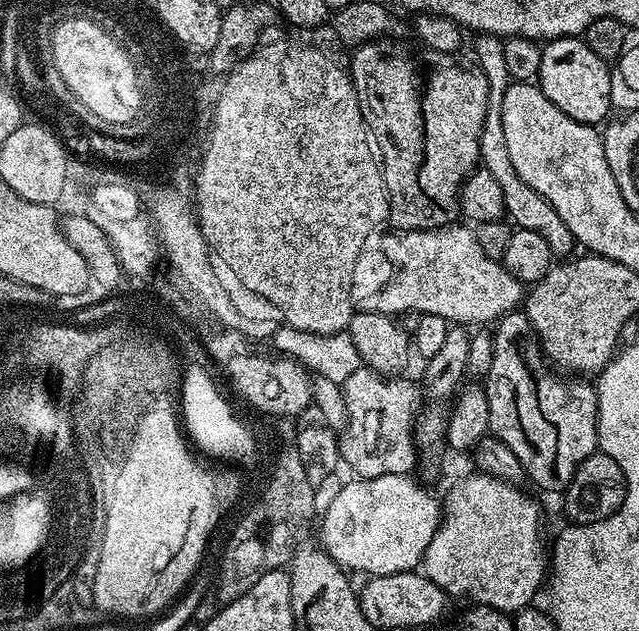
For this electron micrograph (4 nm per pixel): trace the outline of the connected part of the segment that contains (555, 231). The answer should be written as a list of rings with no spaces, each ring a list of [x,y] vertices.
[[[477,35],[476,40],[476,60],[475,63],[484,71],[489,82],[489,104],[488,113],[485,116],[485,124],[482,126],[481,146],[480,146],[480,164],[498,181],[498,186],[502,186],[502,198],[504,199],[504,210],[507,219],[511,221],[516,228],[525,228],[534,230],[534,234],[542,234],[550,246],[553,257],[564,258],[569,255],[568,252],[574,248],[574,241],[570,234],[570,226],[558,218],[558,210],[538,194],[522,178],[518,178],[518,170],[514,170],[514,162],[510,162],[510,150],[506,150],[506,133],[502,130],[502,98],[504,91],[509,86],[508,71],[506,70],[506,57],[503,54],[504,40],[498,36]]]

